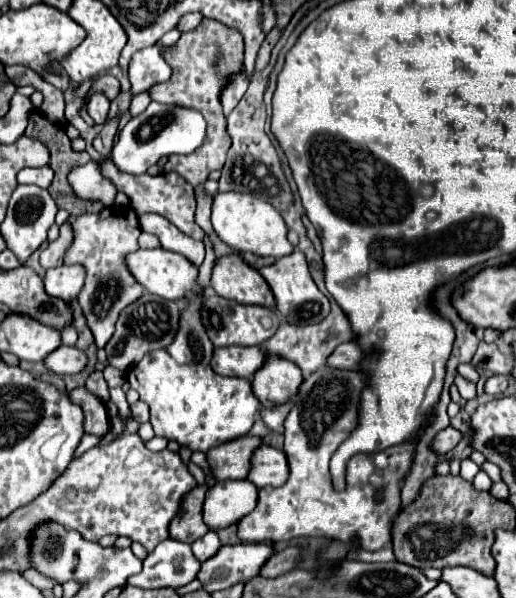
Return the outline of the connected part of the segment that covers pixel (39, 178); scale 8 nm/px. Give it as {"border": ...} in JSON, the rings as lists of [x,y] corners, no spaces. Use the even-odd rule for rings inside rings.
{"border":[[[41,166],[41,168],[23,168],[17,174],[19,184],[35,184],[39,188],[49,188],[53,182],[53,170],[51,166]]]}

